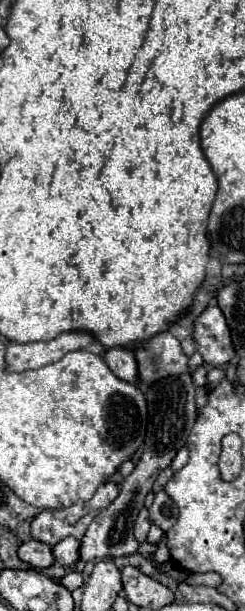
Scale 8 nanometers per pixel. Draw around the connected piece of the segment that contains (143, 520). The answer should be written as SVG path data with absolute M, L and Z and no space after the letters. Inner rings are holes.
M143 507L143 509L139 511L139 515L137 515L137 521L135 521L135 537L137 537L139 543L147 539L147 531L149 531L149 527L151 527L149 513L147 513L147 509Z

